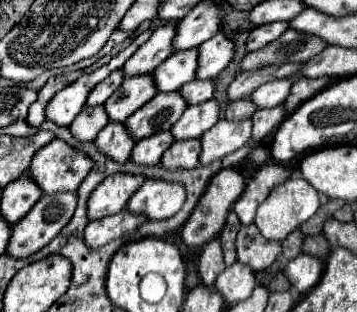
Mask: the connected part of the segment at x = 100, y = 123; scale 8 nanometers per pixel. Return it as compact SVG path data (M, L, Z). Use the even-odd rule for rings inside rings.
M103 105L85 107L71 123L71 131L81 141L93 141L97 137L97 133L107 125L107 121L109 121L109 117L107 117L107 111L103 109Z

